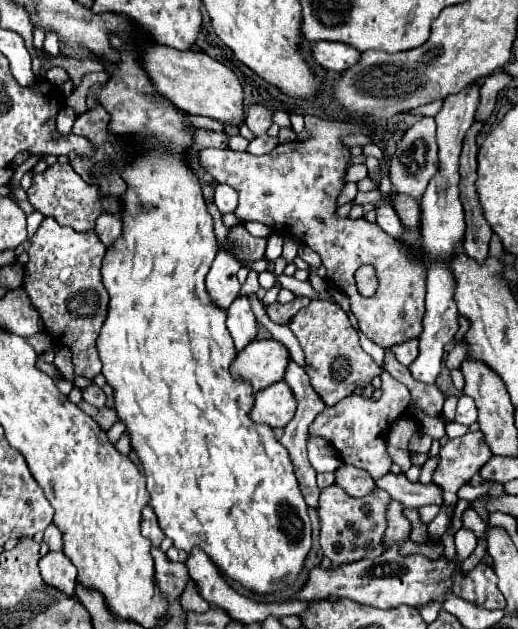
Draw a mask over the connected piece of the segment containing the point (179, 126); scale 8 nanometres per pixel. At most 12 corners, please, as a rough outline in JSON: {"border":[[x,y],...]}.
{"border":[[125,40],[97,100],[123,172],[97,338],[151,506],[267,596],[309,508],[247,418],[191,126]]}

